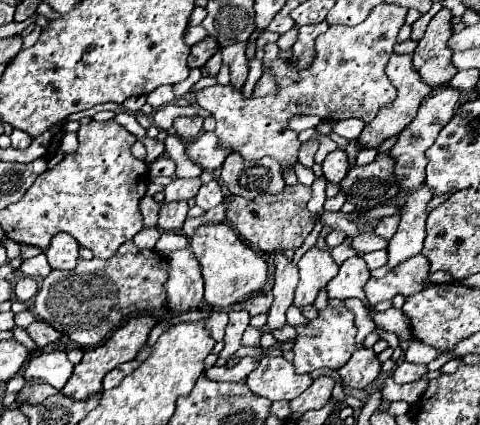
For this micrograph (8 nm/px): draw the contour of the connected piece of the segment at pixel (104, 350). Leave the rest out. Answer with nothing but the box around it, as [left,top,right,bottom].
[61,316,157,400]

